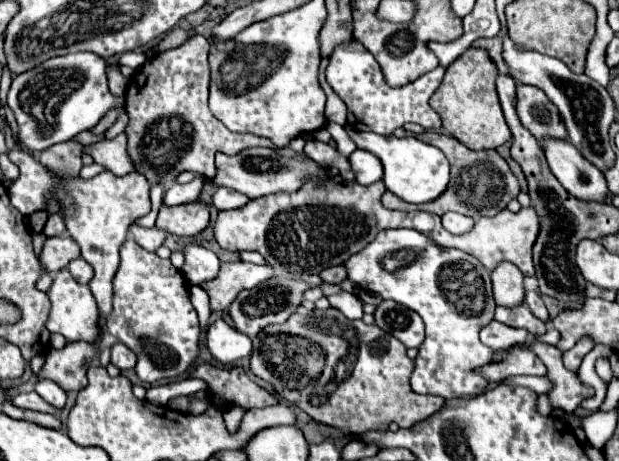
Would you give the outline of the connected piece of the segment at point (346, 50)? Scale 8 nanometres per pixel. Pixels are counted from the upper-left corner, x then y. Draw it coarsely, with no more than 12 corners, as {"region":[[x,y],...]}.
{"region":[[358,41],[334,47],[326,81],[348,107],[348,125],[392,135],[404,123],[438,129],[430,97],[436,67],[386,85]]}

